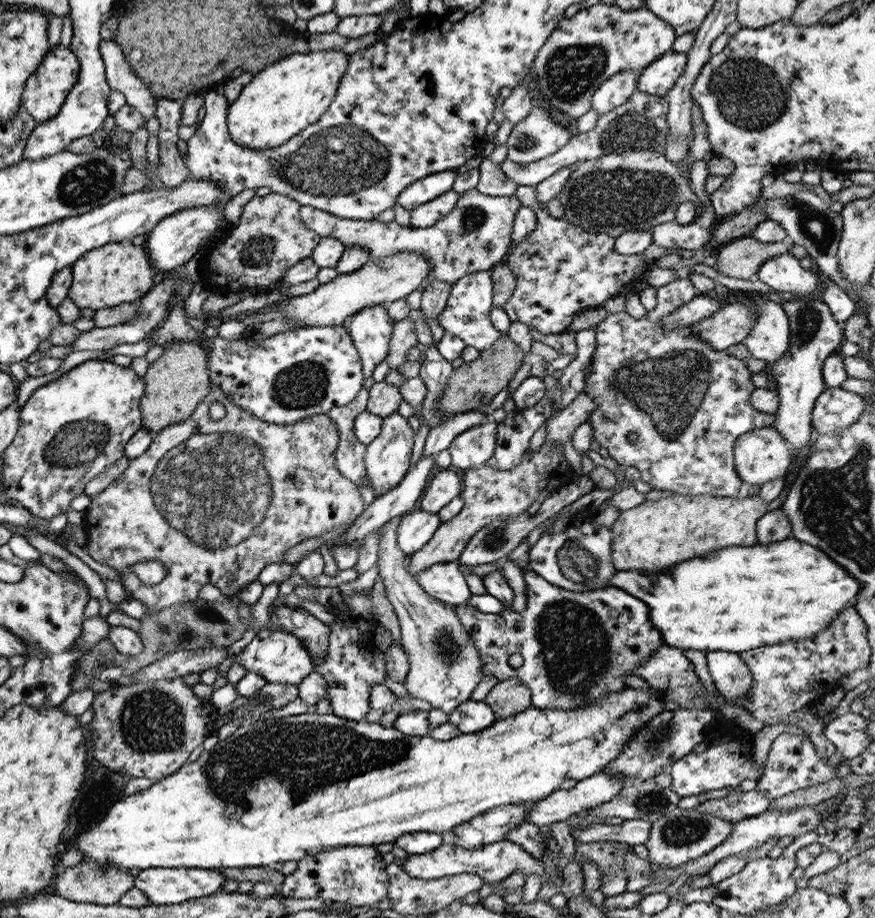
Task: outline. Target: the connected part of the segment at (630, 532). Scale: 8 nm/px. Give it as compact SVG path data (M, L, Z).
M672 495L659 500L646 499L636 507L621 511L611 526L612 562L618 571L656 572L727 546L757 545L759 543L757 522L768 510L768 505L759 495L748 495L745 498Z

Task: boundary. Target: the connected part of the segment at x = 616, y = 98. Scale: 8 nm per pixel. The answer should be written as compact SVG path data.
M618 71L606 79L591 97L591 106L596 109L598 116L624 104L637 89L637 74L629 71Z

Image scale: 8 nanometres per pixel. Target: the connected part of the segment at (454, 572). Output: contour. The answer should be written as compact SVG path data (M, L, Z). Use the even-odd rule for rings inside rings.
M457 561L433 564L419 572L416 580L430 596L453 606L465 604L473 595Z

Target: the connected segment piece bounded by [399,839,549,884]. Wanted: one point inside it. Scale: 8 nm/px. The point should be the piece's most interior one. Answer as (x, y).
(494, 862)

